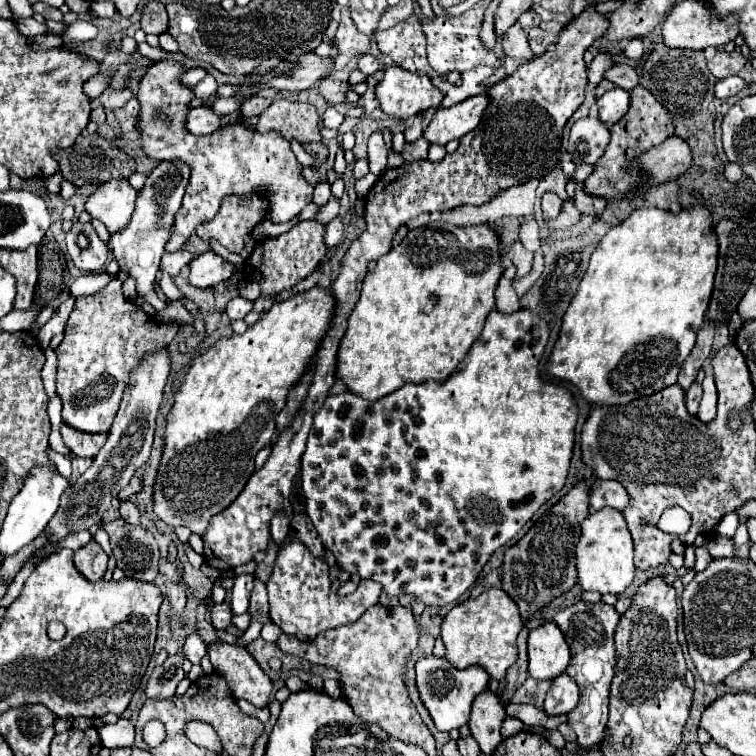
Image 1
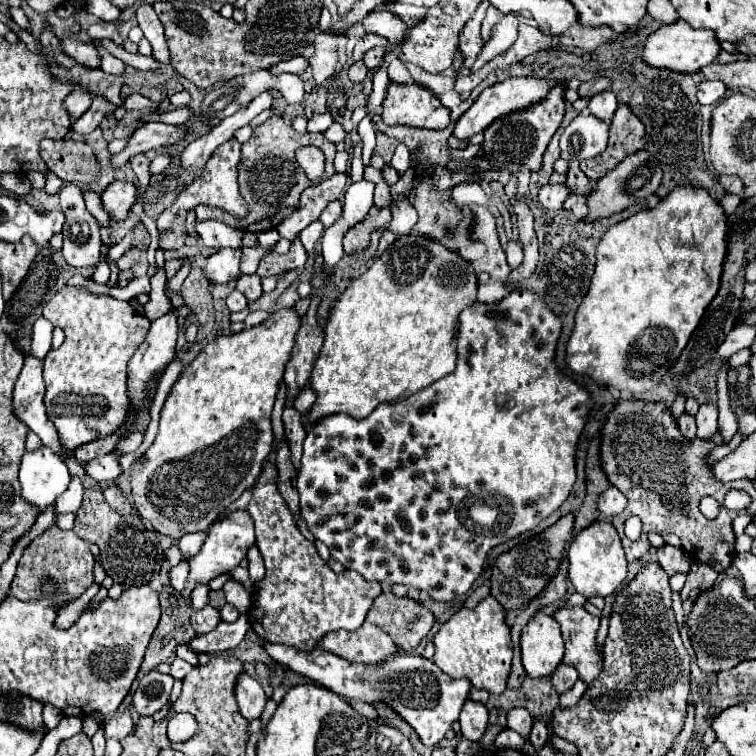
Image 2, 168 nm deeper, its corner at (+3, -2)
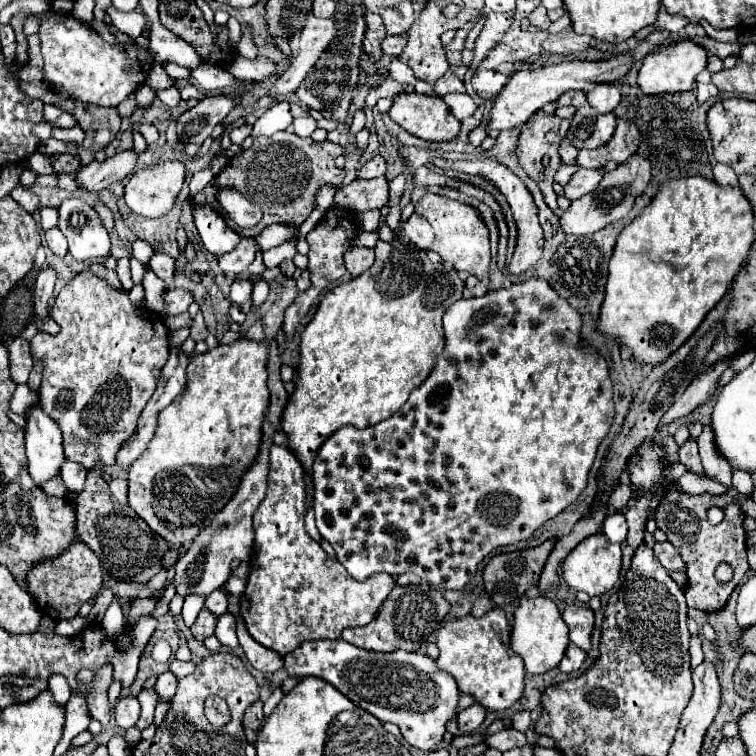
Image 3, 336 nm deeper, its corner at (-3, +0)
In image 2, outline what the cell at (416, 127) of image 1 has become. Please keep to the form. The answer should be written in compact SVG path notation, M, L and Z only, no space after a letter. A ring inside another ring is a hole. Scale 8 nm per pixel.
M398 144L390 166L398 172L398 176L402 176L410 168L410 152L408 152L408 148L404 144Z

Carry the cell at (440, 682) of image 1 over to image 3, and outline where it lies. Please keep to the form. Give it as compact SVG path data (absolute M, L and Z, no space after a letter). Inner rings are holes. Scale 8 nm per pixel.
M308 640L292 654L284 656L284 668L290 676L316 676L330 682L358 708L374 714L382 722L392 722L402 730L408 744L430 752L440 746L446 724L458 714L460 688L456 680L440 670L430 656L418 652L370 652L344 640Z

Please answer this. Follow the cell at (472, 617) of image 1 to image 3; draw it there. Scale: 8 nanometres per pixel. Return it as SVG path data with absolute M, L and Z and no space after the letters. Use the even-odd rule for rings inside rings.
M492 608L488 614L474 618L472 614L448 620L436 638L440 656L438 668L452 674L460 692L472 694L486 710L506 710L524 692L524 662L510 646L510 624L502 608Z

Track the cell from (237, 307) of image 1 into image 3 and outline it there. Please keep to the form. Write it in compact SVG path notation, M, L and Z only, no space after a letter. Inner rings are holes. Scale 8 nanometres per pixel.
M236 280L230 288L230 302L238 304L242 308L250 306L250 296L252 296L252 282L250 280Z

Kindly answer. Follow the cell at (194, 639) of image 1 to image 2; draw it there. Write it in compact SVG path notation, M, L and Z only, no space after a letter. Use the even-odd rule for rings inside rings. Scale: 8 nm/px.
M174 658L172 660L172 664L170 664L170 676L174 678L174 680L182 680L184 676L186 676L186 672L190 672L190 664L188 662L184 662L184 660L180 660L180 658Z

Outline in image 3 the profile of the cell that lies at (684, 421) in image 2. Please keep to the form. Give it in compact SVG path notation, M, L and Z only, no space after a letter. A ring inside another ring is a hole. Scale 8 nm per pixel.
M688 438L688 440L680 446L678 454L680 454L680 458L678 458L678 460L680 460L682 464L686 464L692 472L698 472L698 474L702 474L702 472L704 472L704 468L700 466L698 444L696 444L696 440L694 440L694 438Z

